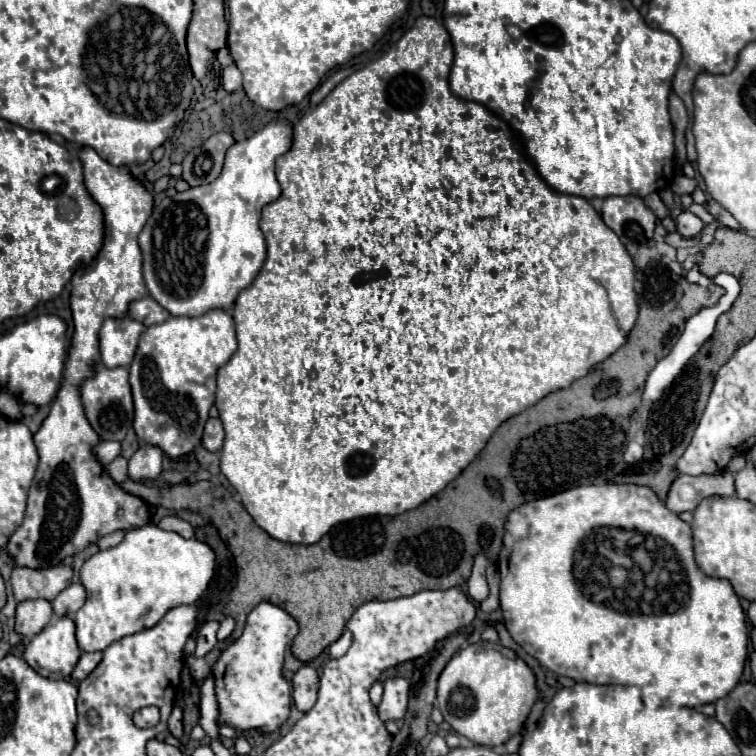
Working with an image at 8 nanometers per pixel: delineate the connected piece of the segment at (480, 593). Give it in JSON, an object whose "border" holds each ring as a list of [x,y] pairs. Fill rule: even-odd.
{"border":[[[480,553],[476,559],[474,559],[474,567],[472,567],[472,575],[468,579],[468,595],[480,603],[488,597],[488,583],[486,583],[486,567],[488,567],[488,561],[486,557]]]}

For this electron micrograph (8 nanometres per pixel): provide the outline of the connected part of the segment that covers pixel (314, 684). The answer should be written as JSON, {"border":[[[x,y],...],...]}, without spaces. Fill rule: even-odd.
{"border":[[[304,665],[292,677],[292,697],[300,711],[312,709],[318,695],[318,673],[316,669]]]}

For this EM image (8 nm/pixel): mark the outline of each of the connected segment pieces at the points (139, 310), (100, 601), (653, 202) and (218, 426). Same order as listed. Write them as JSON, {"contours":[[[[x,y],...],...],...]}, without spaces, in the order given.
{"contours":[[[[146,295],[144,299],[138,299],[130,305],[128,317],[144,323],[148,327],[148,325],[158,325],[160,321],[166,321],[170,317],[170,313],[166,309],[162,309],[150,295]]],[[[146,525],[142,529],[126,531],[126,537],[120,545],[98,551],[92,555],[80,569],[80,583],[86,589],[86,603],[76,613],[76,641],[80,651],[104,651],[110,643],[134,635],[138,631],[150,629],[174,607],[192,605],[206,591],[214,575],[214,553],[206,543],[198,539],[184,539],[178,533],[164,531],[156,525]]],[[[652,193],[652,195],[644,197],[644,201],[646,201],[646,205],[648,205],[660,219],[664,219],[664,217],[668,215],[668,211],[664,211],[664,203],[662,203],[662,199],[660,199],[658,193]]],[[[208,419],[206,429],[204,429],[204,439],[202,445],[208,451],[220,451],[224,445],[224,427],[220,419]]]]}

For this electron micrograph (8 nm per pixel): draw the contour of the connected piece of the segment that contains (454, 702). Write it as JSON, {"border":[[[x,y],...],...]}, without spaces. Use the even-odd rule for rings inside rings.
{"border":[[[470,643],[462,647],[444,667],[440,679],[438,679],[438,705],[442,711],[444,721],[458,733],[468,737],[476,745],[484,747],[498,747],[504,745],[512,735],[516,735],[522,729],[522,723],[526,721],[534,701],[538,699],[536,679],[530,667],[510,649],[502,647],[500,643]]]}

